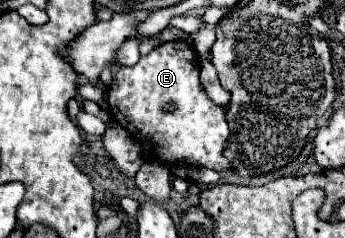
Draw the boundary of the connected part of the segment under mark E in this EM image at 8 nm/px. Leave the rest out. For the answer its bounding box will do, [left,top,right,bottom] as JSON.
[108,40,230,170]

